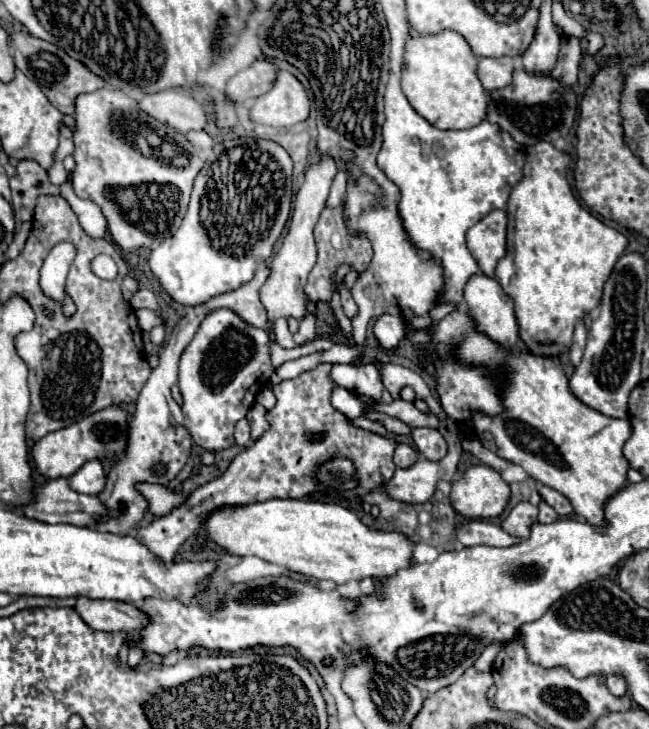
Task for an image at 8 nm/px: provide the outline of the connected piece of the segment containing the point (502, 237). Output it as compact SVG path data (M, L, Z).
M492 211L466 231L466 245L482 273L494 277L496 263L506 251L506 211Z

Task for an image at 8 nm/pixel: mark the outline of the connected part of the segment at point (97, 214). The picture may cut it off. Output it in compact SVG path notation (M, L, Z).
M66 181L66 185L60 187L60 191L62 191L60 195L70 203L74 213L78 215L78 221L84 227L84 231L88 231L88 235L92 235L92 237L104 237L106 235L106 217L104 217L102 209L94 201L80 199L72 191L72 185L68 181Z

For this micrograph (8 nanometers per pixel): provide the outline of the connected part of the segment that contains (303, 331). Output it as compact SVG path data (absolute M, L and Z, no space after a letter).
M306 315L306 317L300 321L300 345L314 339L314 321L316 321L314 315Z

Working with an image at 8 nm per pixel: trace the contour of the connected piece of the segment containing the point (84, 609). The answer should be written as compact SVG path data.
M78 599L78 615L98 631L126 631L134 633L144 629L150 623L150 615L140 611L136 605L96 601L96 599Z

